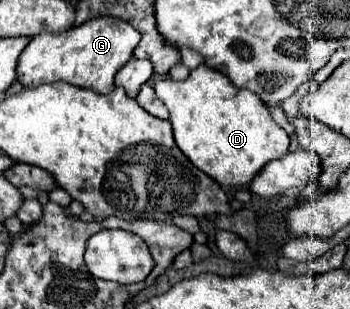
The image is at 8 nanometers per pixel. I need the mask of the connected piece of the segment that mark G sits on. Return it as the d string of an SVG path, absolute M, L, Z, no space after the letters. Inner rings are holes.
M98 16L58 34L42 32L24 48L18 62L18 80L28 88L62 80L108 94L114 90L114 74L132 58L138 42L140 32L116 16Z

